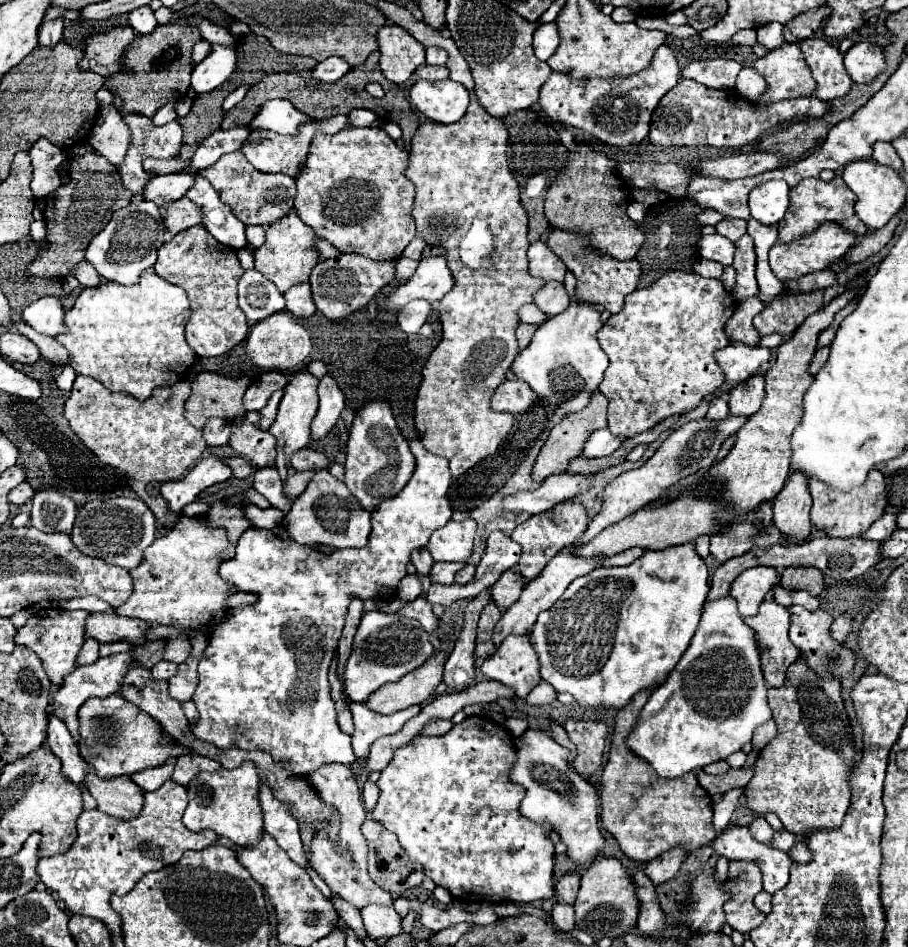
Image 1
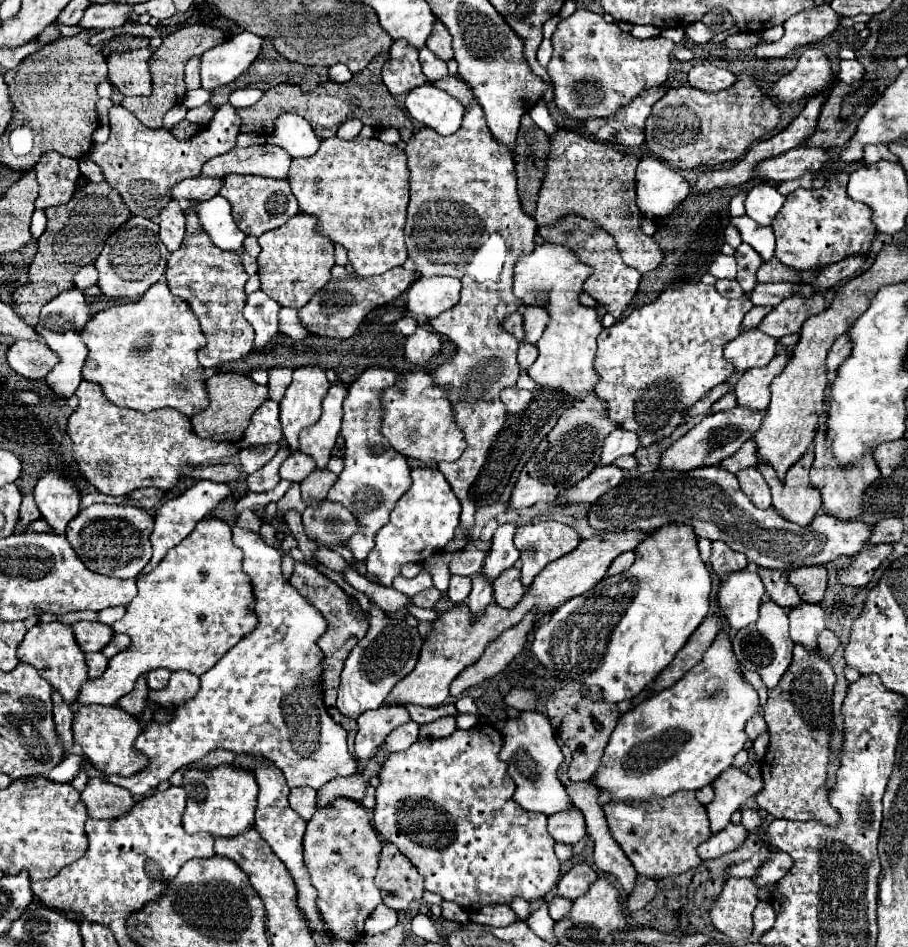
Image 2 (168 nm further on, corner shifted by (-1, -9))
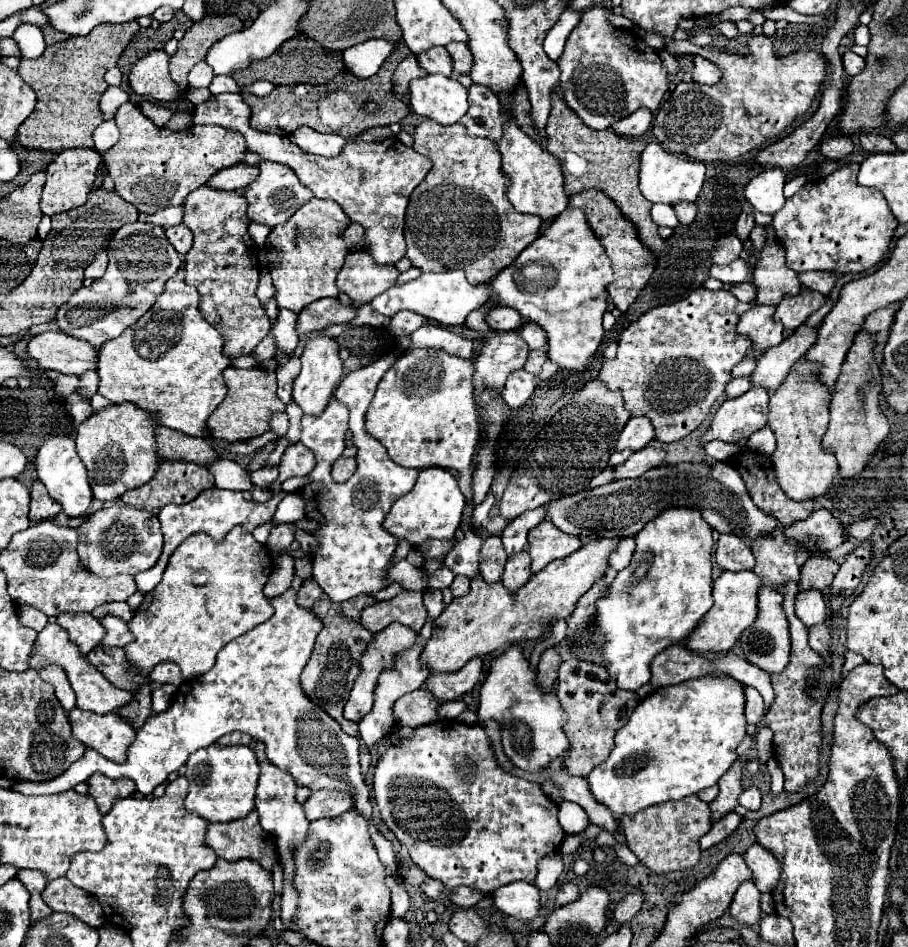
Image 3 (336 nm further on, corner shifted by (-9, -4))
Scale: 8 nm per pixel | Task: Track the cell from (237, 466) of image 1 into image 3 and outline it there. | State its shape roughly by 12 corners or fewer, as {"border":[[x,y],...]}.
{"border":[[157,428],[161,458],[209,466],[219,454],[203,438]]}

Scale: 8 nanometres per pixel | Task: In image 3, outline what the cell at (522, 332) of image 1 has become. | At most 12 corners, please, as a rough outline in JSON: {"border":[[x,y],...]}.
{"border":[[545,348],[531,350],[525,370],[539,374],[547,360]]}

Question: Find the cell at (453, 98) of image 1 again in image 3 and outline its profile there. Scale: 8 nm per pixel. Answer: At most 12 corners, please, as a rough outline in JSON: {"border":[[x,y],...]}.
{"border":[[429,74],[411,80],[413,112],[443,126],[467,112],[467,88]]}

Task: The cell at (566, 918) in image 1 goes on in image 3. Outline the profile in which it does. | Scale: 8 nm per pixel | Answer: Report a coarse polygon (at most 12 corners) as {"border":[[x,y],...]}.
{"border":[[567,882],[559,888],[555,906],[579,898],[579,890],[573,882]]}

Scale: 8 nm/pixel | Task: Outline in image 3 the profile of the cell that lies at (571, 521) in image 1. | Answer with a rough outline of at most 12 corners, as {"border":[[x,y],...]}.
{"border":[[549,520],[529,532],[531,572],[581,548]]}

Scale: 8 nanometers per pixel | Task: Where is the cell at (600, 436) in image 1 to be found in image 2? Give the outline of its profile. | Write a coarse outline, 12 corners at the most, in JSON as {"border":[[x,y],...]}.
{"border":[[615,429],[603,443],[601,463],[633,455],[639,437],[627,429]]}

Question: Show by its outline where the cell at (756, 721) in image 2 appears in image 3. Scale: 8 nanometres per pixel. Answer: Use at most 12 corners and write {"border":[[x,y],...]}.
{"border":[[745,687],[749,724],[765,718],[763,698],[755,688]]}

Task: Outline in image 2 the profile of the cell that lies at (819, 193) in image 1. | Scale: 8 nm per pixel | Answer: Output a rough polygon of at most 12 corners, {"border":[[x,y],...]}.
{"border":[[849,173],[797,189],[771,223],[795,271],[869,253],[869,205]]}

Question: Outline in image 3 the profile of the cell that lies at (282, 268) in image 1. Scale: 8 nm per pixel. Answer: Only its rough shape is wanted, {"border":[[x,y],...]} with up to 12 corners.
{"border":[[311,198],[265,242],[279,308],[337,296],[345,212]]}

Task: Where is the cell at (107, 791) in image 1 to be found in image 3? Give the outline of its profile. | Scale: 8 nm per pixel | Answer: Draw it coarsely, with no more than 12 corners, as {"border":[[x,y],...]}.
{"border":[[93,774],[87,782],[101,814],[135,794],[131,780]]}

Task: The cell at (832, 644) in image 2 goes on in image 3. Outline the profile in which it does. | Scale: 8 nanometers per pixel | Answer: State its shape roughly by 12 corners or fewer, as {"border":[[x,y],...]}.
{"border":[[825,624],[809,628],[809,644],[831,662],[831,630]]}

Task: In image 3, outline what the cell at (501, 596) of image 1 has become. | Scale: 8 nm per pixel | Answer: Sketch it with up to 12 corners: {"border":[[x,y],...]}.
{"border":[[525,550],[509,556],[501,584],[517,592],[531,578]]}

